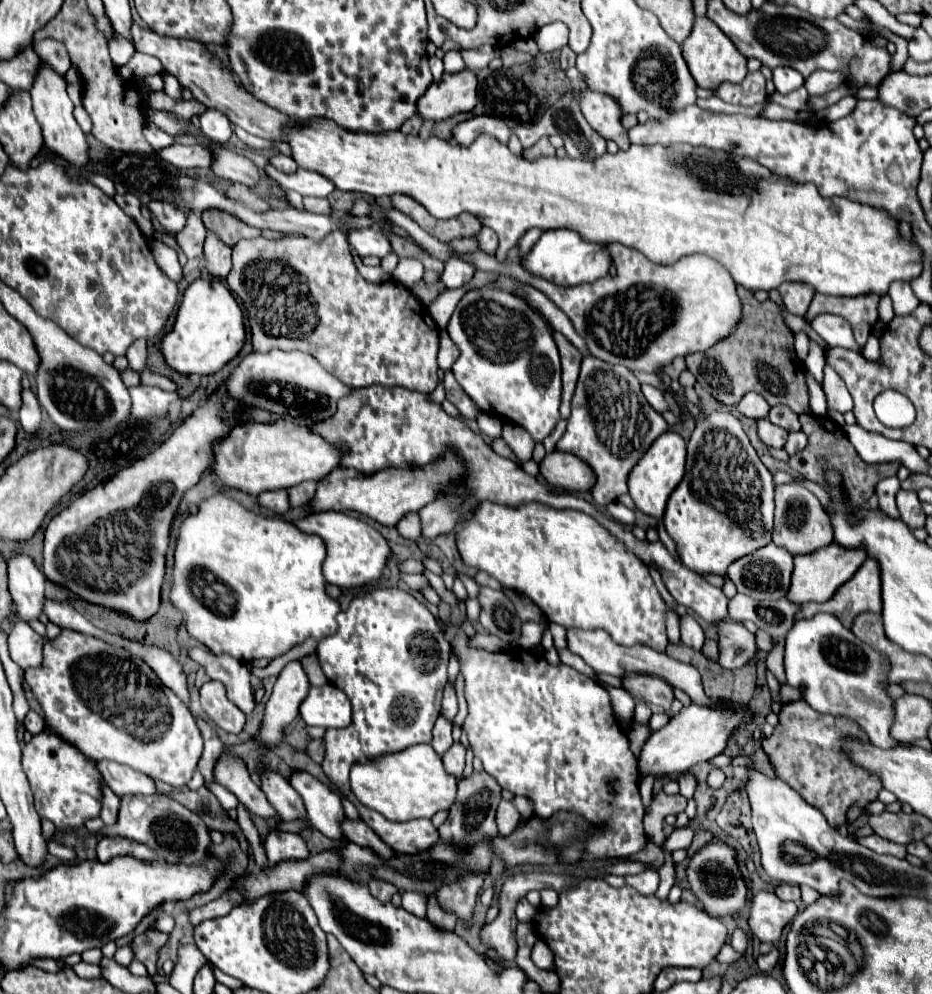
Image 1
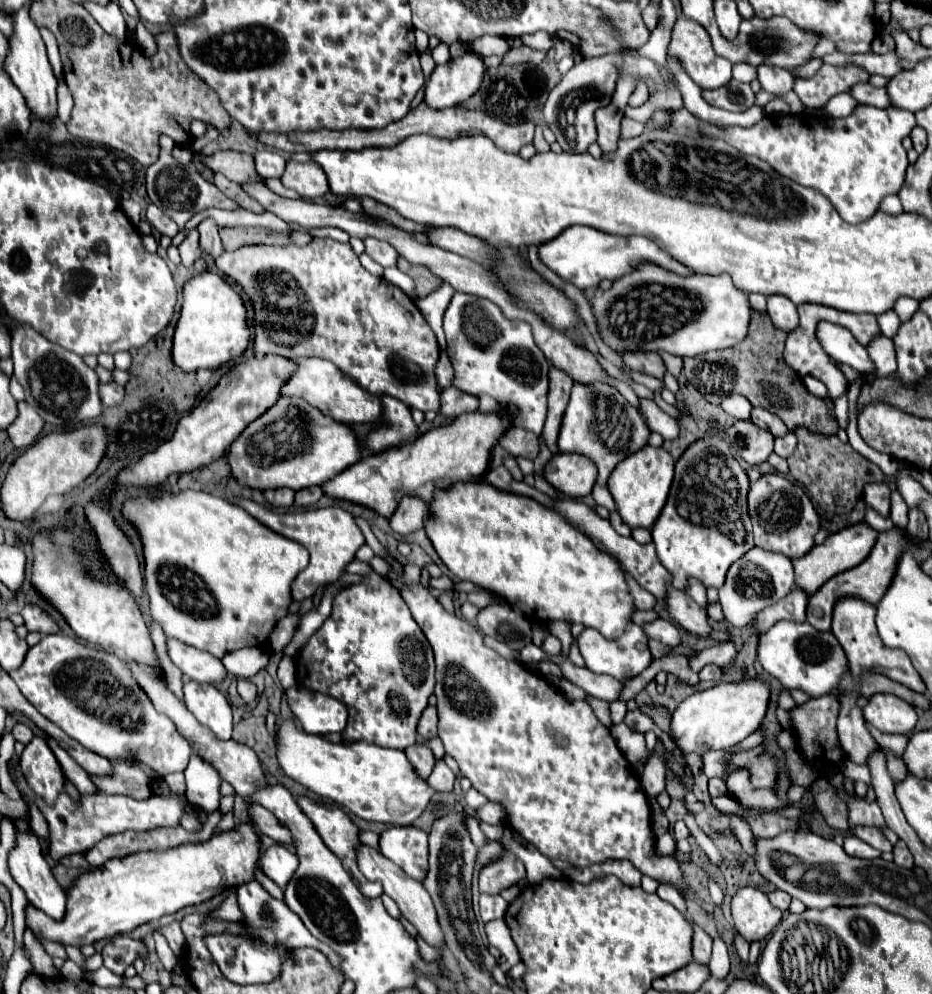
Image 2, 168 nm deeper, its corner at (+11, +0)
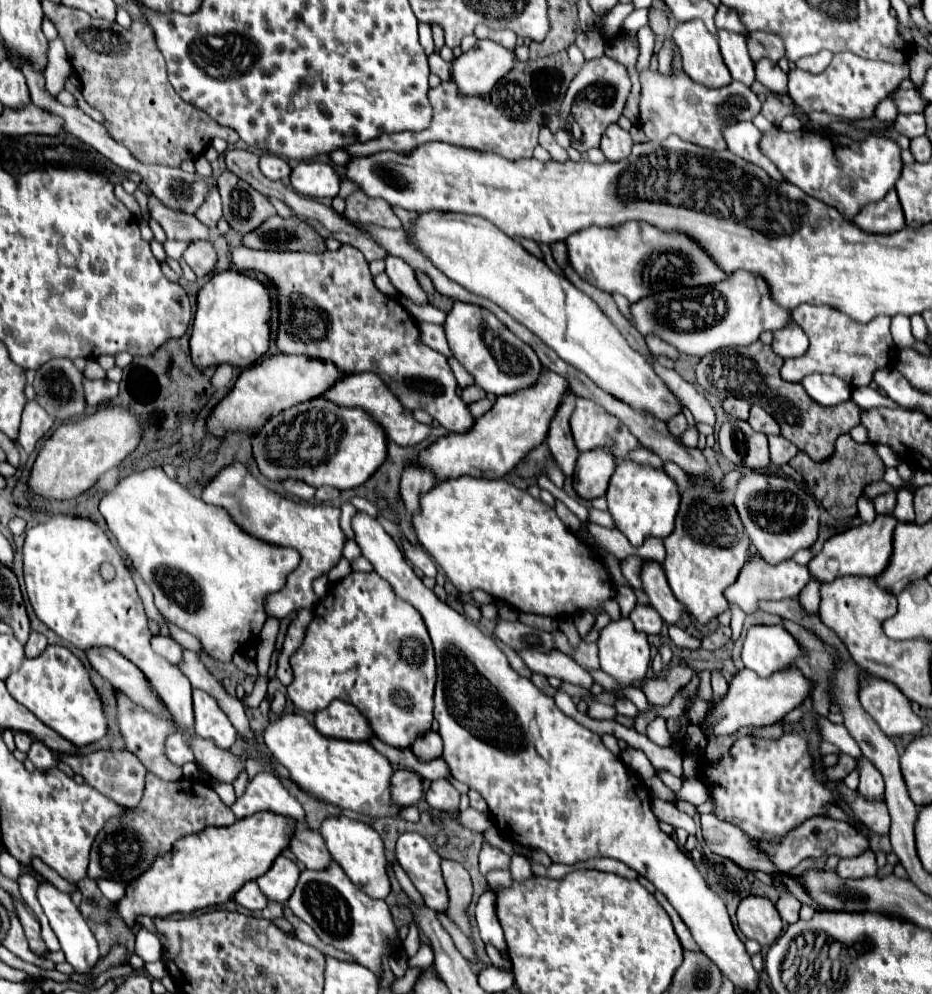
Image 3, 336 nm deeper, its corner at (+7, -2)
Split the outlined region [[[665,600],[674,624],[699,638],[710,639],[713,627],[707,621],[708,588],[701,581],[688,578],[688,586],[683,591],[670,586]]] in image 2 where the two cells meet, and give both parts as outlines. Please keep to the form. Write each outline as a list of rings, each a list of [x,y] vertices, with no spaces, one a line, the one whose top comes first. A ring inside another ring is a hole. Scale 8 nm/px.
[[[688,578],[688,586],[683,590],[685,595],[688,595],[697,602],[697,605],[706,608],[708,605],[708,588],[701,584],[701,581]]]
[[[668,588],[668,596],[665,598],[670,619],[685,632],[698,635],[699,638],[710,639],[713,627],[709,625],[707,610],[697,605],[691,597],[683,591]]]

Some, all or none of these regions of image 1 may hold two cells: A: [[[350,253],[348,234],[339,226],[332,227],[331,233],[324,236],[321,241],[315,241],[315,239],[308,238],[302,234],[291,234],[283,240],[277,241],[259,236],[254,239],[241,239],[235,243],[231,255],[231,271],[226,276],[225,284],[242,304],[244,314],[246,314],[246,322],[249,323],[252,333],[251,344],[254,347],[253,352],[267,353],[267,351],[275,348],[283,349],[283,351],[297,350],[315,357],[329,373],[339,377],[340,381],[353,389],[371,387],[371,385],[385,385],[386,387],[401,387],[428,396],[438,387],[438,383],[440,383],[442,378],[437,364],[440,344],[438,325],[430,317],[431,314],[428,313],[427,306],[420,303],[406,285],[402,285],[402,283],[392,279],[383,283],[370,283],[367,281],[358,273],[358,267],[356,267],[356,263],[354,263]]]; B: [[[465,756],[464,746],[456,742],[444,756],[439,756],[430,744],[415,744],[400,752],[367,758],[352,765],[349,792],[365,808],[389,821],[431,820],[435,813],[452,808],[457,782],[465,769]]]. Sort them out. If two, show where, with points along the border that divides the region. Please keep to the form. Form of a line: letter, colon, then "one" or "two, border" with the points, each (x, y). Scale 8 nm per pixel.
A: one
B: two, border (441, 756), (443, 768), (458, 780)

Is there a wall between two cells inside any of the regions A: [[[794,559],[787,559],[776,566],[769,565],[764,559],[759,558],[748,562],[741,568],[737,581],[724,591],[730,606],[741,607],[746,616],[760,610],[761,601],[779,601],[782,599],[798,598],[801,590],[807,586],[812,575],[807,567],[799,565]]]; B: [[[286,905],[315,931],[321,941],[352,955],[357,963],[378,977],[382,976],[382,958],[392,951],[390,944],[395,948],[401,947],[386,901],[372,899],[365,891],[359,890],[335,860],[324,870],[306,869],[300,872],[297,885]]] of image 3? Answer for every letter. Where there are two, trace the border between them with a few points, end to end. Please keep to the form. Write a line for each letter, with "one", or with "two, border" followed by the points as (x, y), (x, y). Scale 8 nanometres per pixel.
A: one
B: one

